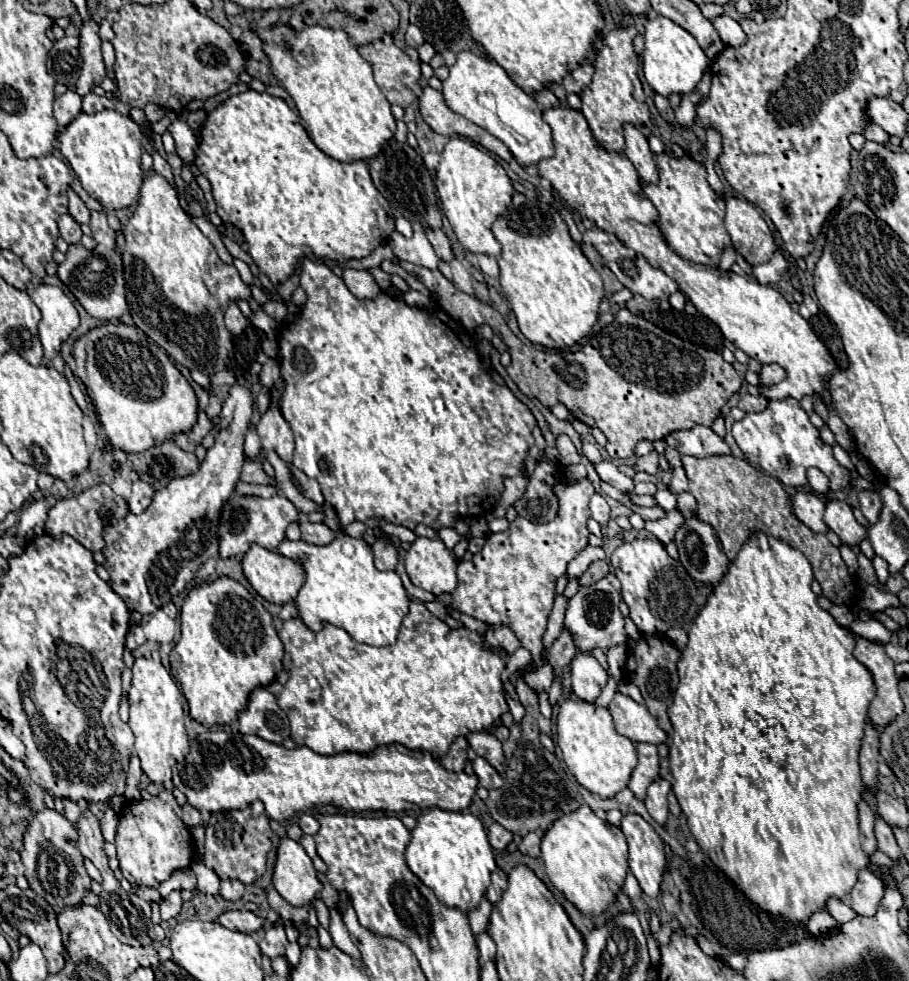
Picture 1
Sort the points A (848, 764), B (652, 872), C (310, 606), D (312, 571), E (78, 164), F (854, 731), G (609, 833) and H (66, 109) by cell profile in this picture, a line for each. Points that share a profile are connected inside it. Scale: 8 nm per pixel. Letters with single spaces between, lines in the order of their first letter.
A F
B
C D
E
G
H

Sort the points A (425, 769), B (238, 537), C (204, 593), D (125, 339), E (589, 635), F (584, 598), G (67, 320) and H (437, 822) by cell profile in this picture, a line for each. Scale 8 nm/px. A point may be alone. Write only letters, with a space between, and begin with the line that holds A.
A
B
C
D
E F
G
H

